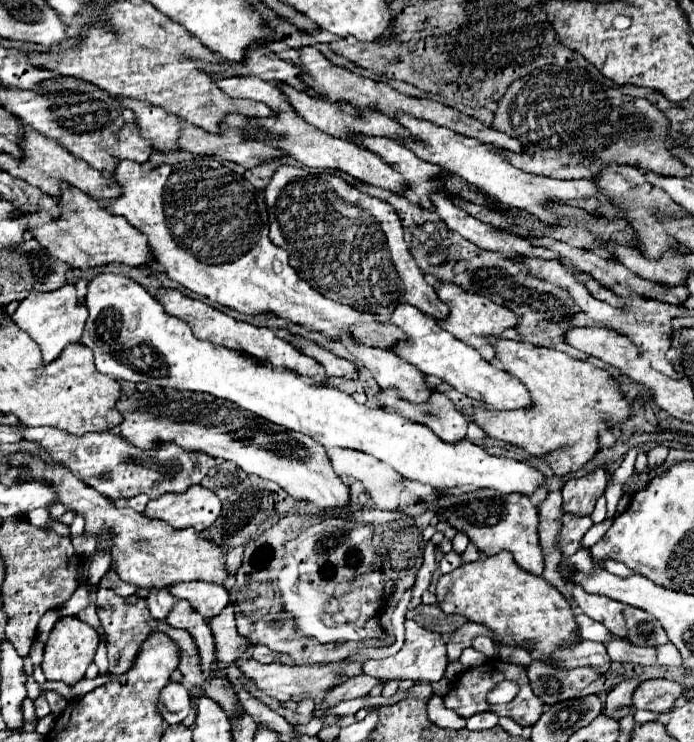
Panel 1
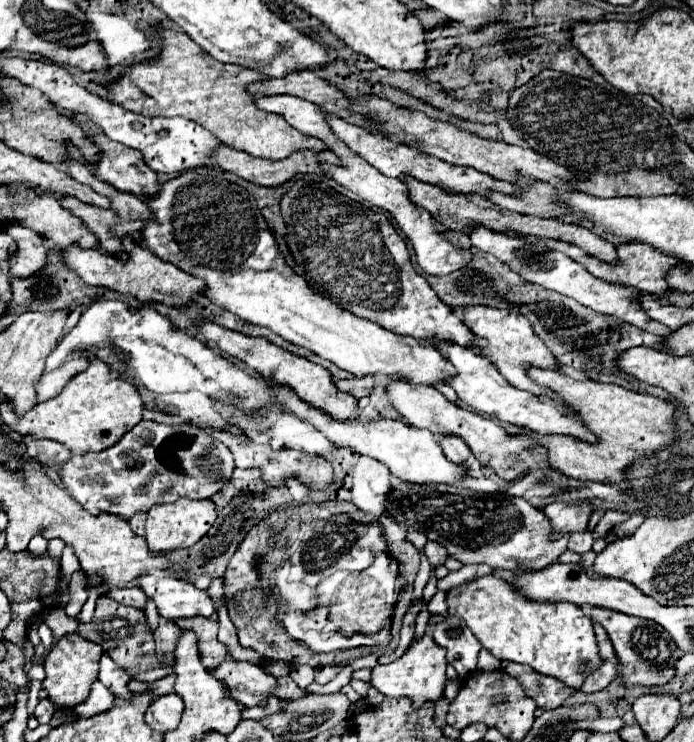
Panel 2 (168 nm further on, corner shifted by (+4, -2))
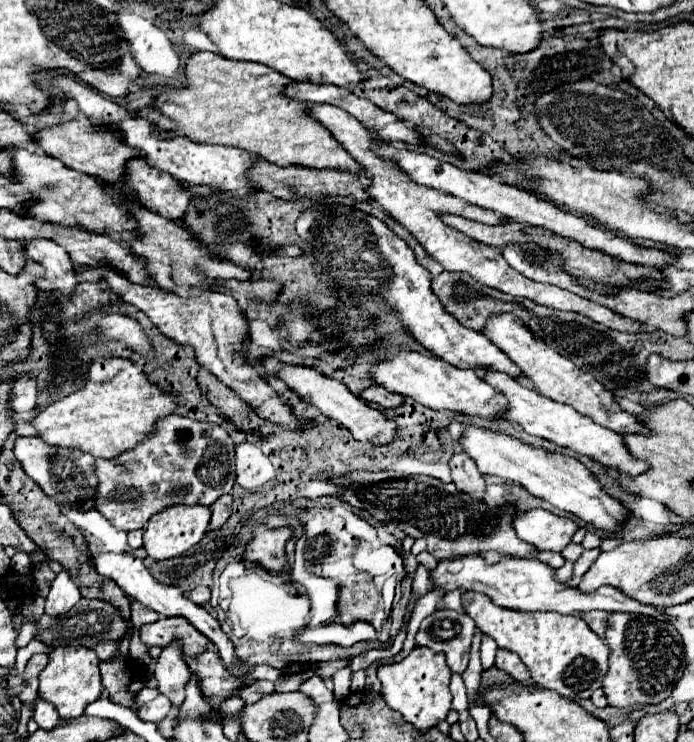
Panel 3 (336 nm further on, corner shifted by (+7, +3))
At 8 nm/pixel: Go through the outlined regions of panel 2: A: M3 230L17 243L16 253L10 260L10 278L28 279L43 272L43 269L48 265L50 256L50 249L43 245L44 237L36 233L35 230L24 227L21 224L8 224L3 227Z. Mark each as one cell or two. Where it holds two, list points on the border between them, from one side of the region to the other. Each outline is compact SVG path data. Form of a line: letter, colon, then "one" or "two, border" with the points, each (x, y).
A: one

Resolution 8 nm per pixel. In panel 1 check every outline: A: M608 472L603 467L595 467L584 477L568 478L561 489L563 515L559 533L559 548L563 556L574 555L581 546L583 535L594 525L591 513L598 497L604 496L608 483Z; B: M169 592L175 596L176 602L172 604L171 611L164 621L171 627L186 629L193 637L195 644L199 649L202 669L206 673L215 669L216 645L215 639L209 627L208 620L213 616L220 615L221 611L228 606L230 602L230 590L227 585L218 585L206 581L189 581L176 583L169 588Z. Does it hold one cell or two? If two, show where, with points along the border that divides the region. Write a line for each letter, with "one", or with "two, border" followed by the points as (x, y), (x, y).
A: two, border (563, 512), (566, 511), (578, 515), (588, 514), (590, 516)
B: two, border (176, 599), (184, 598), (207, 620)

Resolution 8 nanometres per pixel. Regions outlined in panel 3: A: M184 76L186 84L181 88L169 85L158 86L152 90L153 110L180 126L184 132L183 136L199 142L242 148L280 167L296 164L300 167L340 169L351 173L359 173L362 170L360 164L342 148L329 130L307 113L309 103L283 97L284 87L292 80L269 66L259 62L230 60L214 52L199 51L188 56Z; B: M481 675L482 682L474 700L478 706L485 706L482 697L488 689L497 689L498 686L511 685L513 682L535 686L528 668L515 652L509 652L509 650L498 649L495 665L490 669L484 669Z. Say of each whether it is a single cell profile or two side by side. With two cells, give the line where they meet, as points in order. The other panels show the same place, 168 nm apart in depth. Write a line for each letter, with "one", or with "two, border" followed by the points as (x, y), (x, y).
A: one
B: two, border (494, 665), (506, 671), (513, 677), (514, 681)

